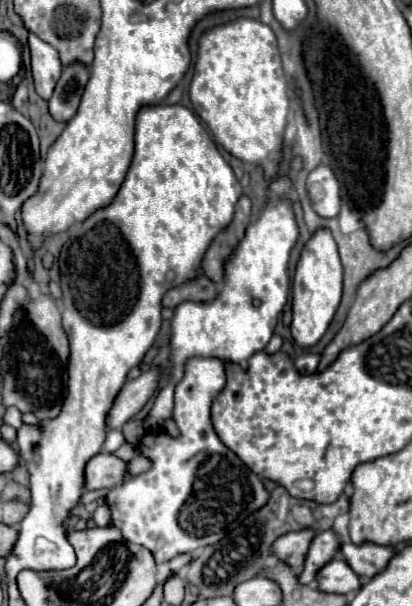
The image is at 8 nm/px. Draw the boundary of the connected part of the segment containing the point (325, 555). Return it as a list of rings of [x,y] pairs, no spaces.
[[[323,531],[323,533],[315,535],[309,545],[309,551],[305,555],[303,571],[299,573],[297,581],[301,585],[309,585],[315,579],[317,569],[321,569],[321,565],[325,565],[325,561],[331,561],[335,557],[337,549],[339,549],[339,539],[335,537],[333,531]]]

